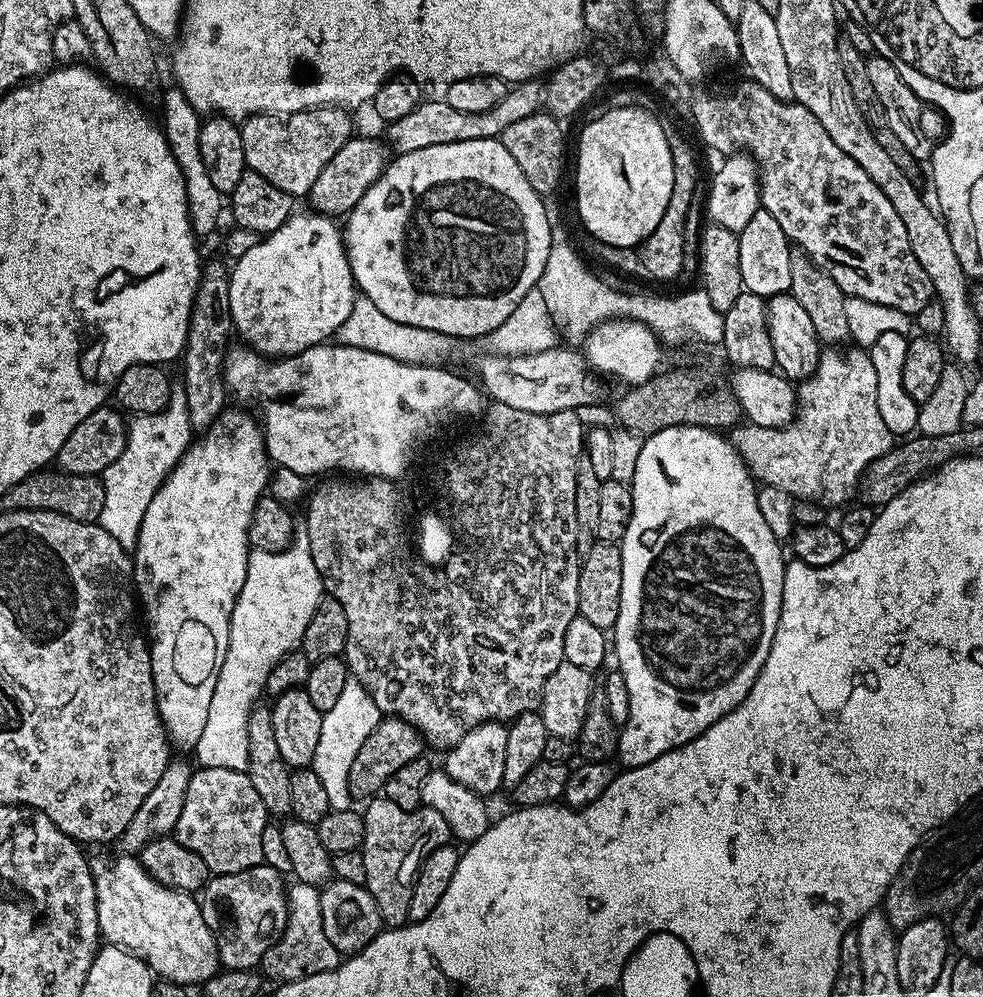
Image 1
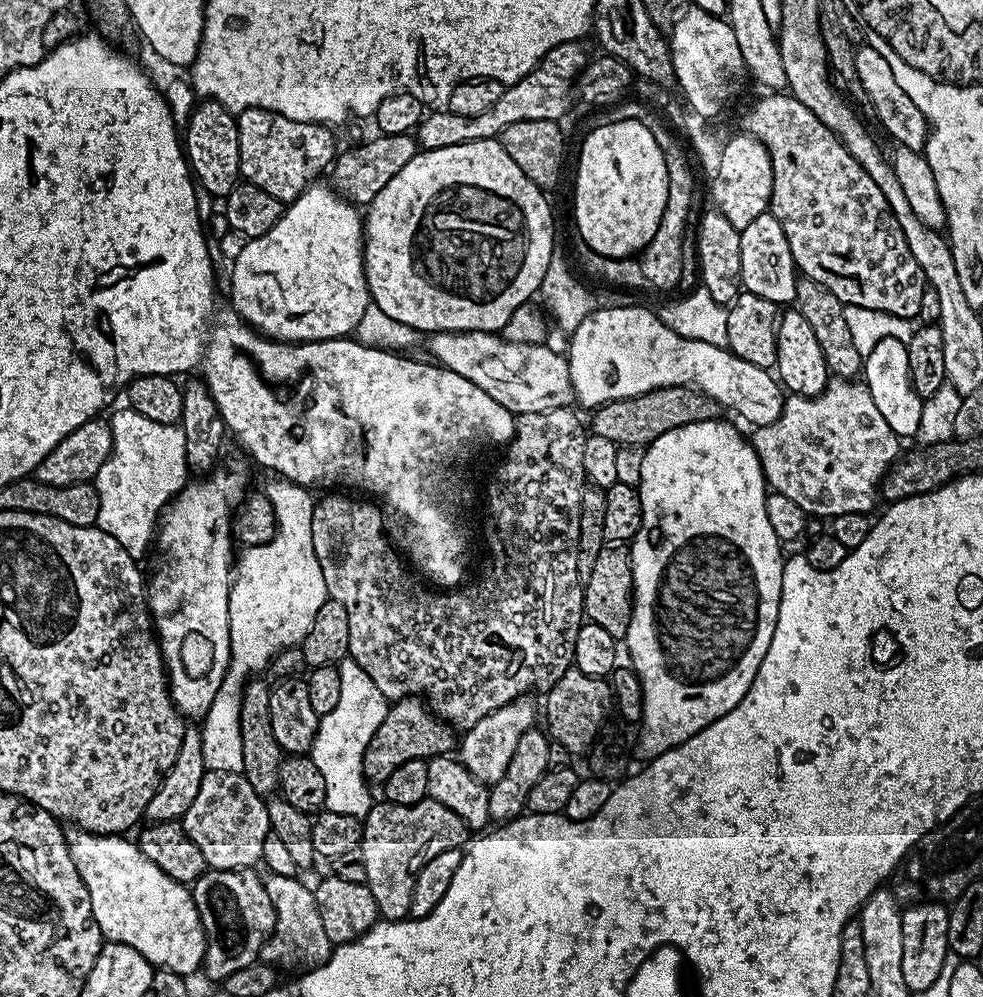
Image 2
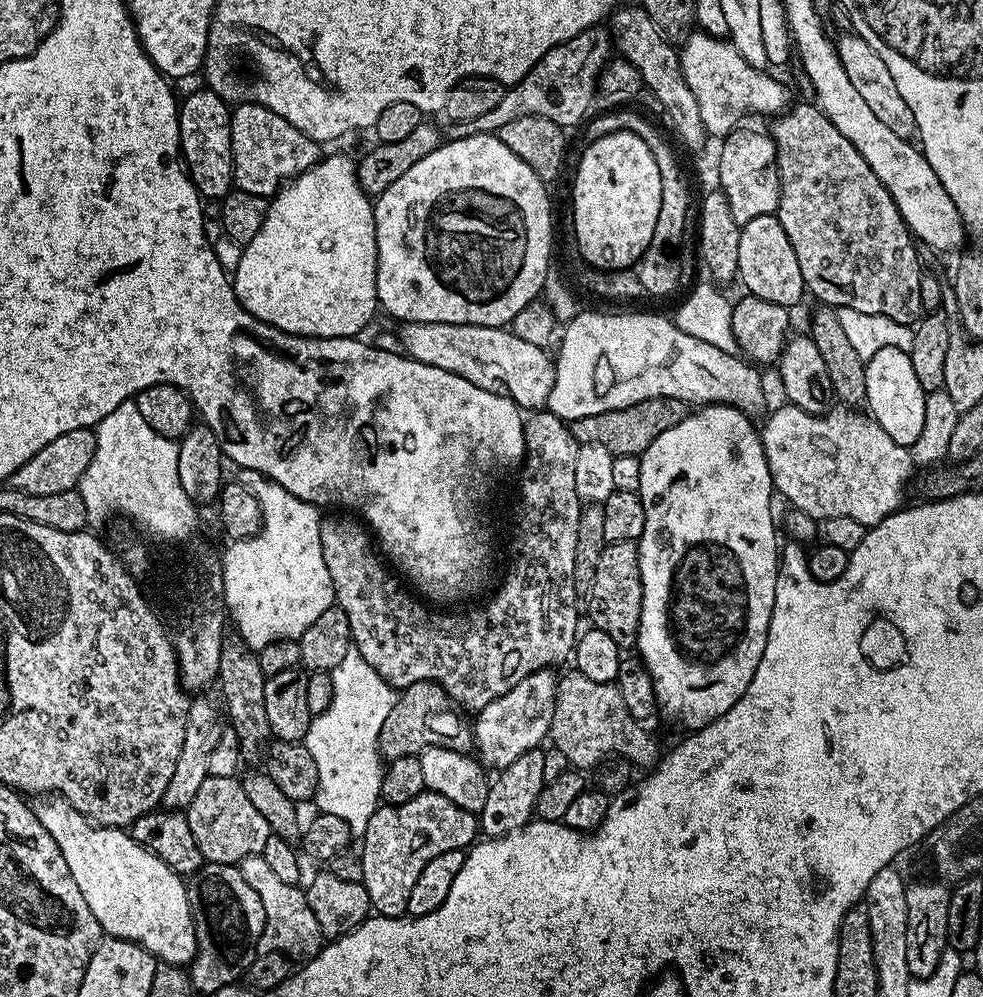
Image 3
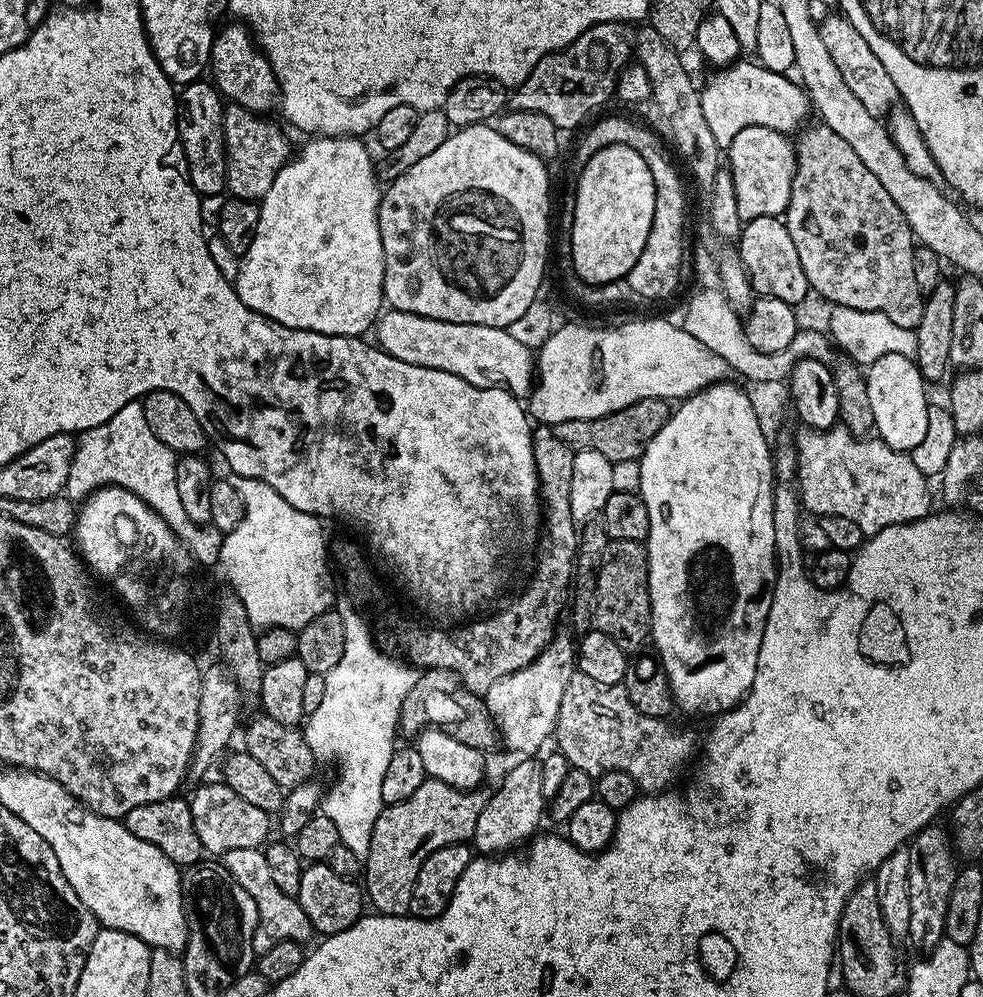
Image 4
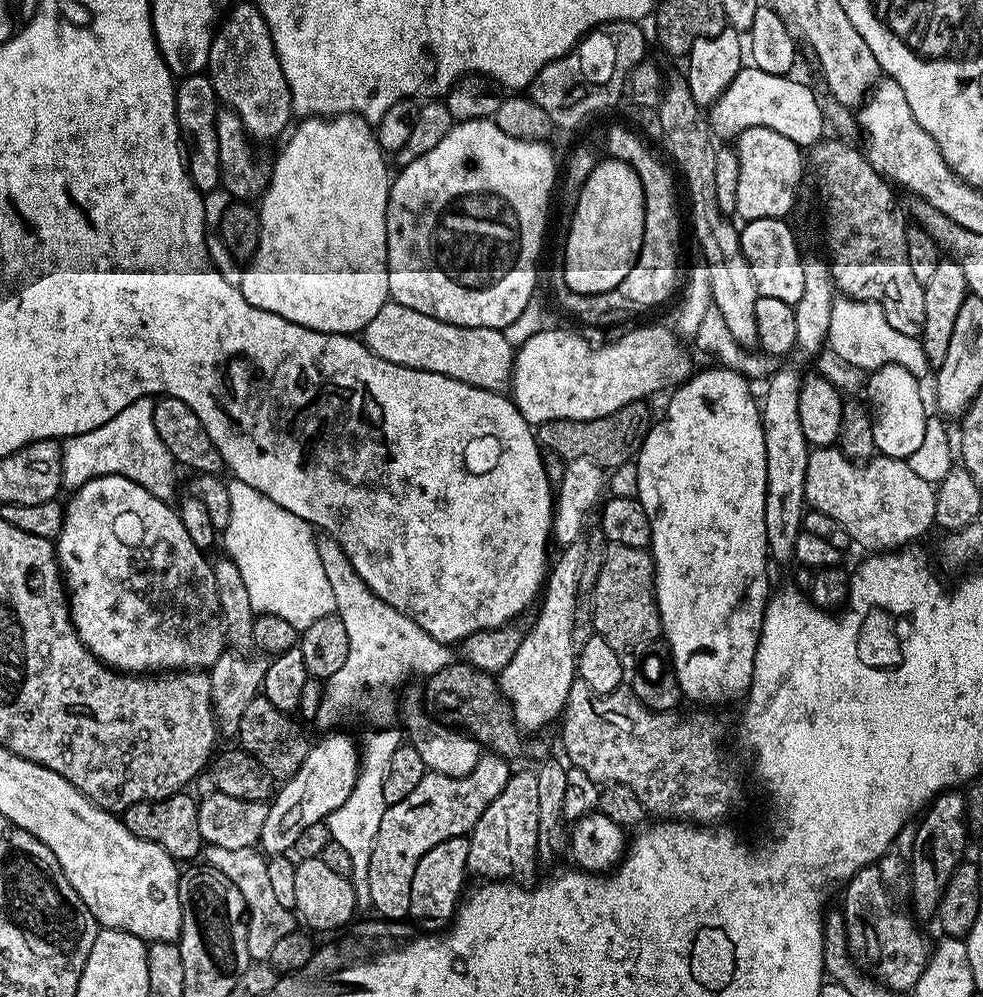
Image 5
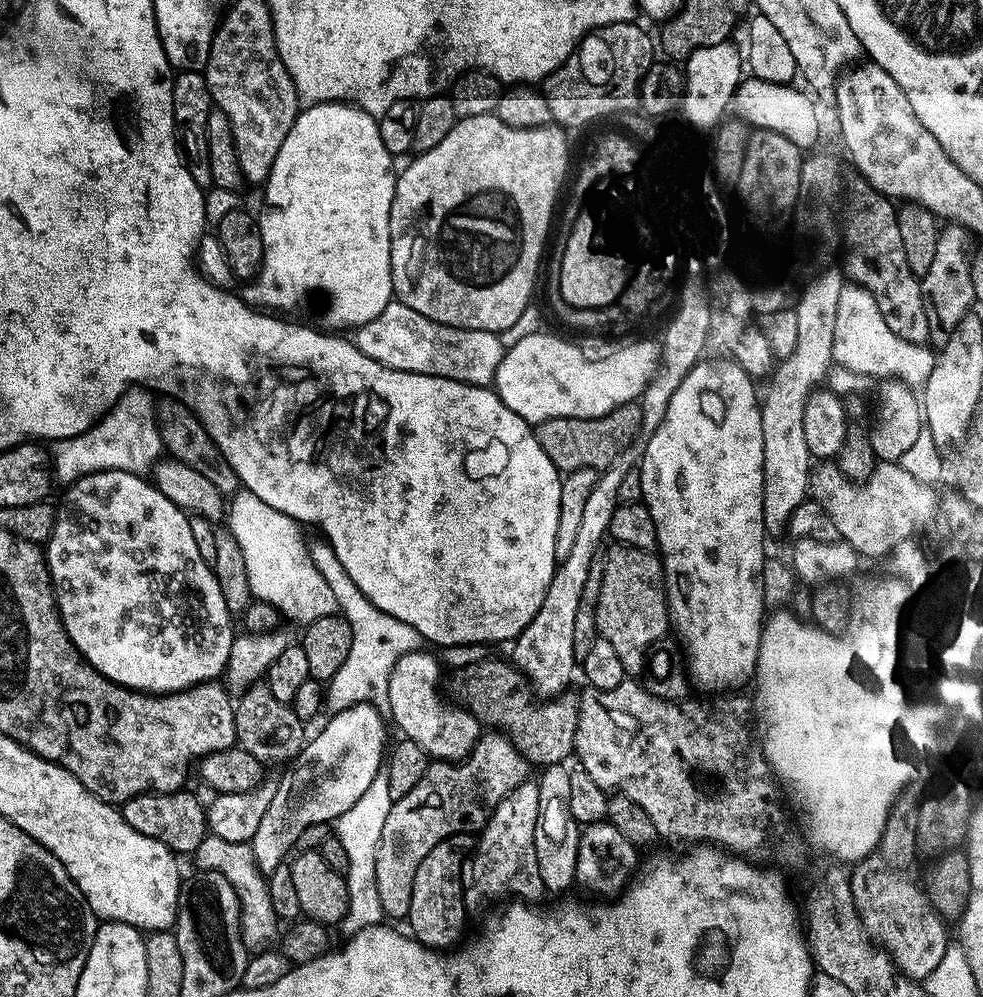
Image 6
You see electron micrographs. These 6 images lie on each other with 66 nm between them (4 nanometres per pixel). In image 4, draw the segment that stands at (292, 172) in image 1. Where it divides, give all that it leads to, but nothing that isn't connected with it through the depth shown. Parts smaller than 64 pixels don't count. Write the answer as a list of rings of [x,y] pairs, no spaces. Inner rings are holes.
[[[229,103],[224,110],[224,145],[228,155],[227,191],[238,200],[259,201],[270,190],[276,172],[288,163],[294,148],[288,145],[288,136],[267,115],[247,112],[241,104]]]

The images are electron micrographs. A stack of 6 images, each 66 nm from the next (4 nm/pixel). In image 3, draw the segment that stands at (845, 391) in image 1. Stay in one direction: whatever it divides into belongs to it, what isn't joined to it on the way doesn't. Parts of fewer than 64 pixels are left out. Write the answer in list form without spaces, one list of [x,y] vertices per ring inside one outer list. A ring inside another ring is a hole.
[[[787,402],[781,403],[781,405],[781,408],[765,422],[764,428],[762,424],[759,433],[760,441],[766,454],[766,462],[770,466],[773,489],[779,495],[781,492],[789,500],[787,503],[791,507],[798,510],[806,510],[806,514],[810,514],[818,522],[826,518],[854,518],[854,522],[862,522],[865,526],[881,524],[890,514],[900,511],[905,503],[904,487],[907,486],[908,479],[910,479],[909,484],[913,479],[912,471],[914,471],[914,465],[912,454],[909,449],[898,446],[898,442],[894,442],[894,438],[890,438],[890,434],[886,434],[886,430],[882,430],[882,426],[878,426],[878,422],[873,420],[867,411],[857,410],[852,406],[832,406],[829,407],[828,411],[817,414],[815,412],[807,412]]]

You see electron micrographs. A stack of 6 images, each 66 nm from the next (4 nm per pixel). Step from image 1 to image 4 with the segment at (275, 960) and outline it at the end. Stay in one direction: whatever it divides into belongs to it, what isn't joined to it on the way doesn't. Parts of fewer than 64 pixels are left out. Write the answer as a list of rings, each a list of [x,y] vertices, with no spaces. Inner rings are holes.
[[[260,848],[230,850],[223,853],[222,867],[231,874],[234,882],[238,882],[238,886],[242,886],[242,890],[246,890],[246,894],[250,894],[250,898],[254,898],[258,906],[258,926],[254,930],[252,943],[257,956],[266,954],[266,950],[270,950],[270,946],[278,946],[278,942],[293,940],[298,944],[304,944],[308,939],[313,939],[312,923],[310,918],[306,918],[306,910],[302,910],[296,897],[282,894],[282,890],[278,890],[274,877],[270,875],[270,866],[266,863]]]

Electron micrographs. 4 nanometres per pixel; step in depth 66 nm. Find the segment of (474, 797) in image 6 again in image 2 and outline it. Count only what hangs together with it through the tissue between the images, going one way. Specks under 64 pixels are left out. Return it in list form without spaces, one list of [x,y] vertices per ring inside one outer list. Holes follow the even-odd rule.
[[[431,798],[410,806],[373,803],[362,823],[367,886],[376,899],[377,913],[385,920],[405,919],[410,910],[416,875],[422,866],[444,848],[460,848],[470,836],[470,829],[454,810],[446,810],[442,802]]]

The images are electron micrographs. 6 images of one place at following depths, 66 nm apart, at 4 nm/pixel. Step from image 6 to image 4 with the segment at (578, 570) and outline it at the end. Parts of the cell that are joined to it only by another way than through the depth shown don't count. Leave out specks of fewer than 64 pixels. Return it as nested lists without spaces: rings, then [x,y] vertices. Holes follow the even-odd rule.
[[[553,635],[544,653],[541,654],[530,666],[524,666],[514,674],[508,674],[506,678],[500,678],[490,686],[490,690],[483,693],[482,699],[488,706],[488,713],[495,719],[496,730],[502,744],[505,744],[512,752],[520,752],[521,757],[528,758],[536,752],[544,743],[553,739],[556,730],[556,719],[558,718],[558,706],[562,706],[562,694],[566,690],[566,682],[570,682],[574,671],[576,650],[571,635]]]

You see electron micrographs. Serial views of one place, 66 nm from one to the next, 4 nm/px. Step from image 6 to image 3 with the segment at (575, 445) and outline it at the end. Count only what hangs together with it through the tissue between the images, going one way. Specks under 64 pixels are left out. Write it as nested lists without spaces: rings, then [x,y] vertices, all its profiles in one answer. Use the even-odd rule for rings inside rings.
[[[646,398],[646,402],[634,402],[634,406],[626,406],[618,410],[606,410],[602,414],[594,414],[586,418],[571,421],[570,427],[574,438],[581,444],[598,442],[598,446],[606,446],[613,456],[640,456],[670,426],[678,426],[688,417],[690,408],[678,398]]]

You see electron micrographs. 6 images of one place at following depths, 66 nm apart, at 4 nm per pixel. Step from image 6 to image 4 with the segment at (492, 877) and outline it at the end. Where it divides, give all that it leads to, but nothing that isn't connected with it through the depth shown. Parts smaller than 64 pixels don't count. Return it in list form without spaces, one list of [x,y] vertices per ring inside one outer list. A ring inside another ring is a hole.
[[[532,758],[517,759],[517,764],[504,776],[493,796],[484,802],[482,814],[478,814],[478,826],[474,826],[471,843],[480,854],[508,854],[521,844],[527,845],[537,835],[536,827],[546,816],[546,797],[542,790],[542,770]]]

